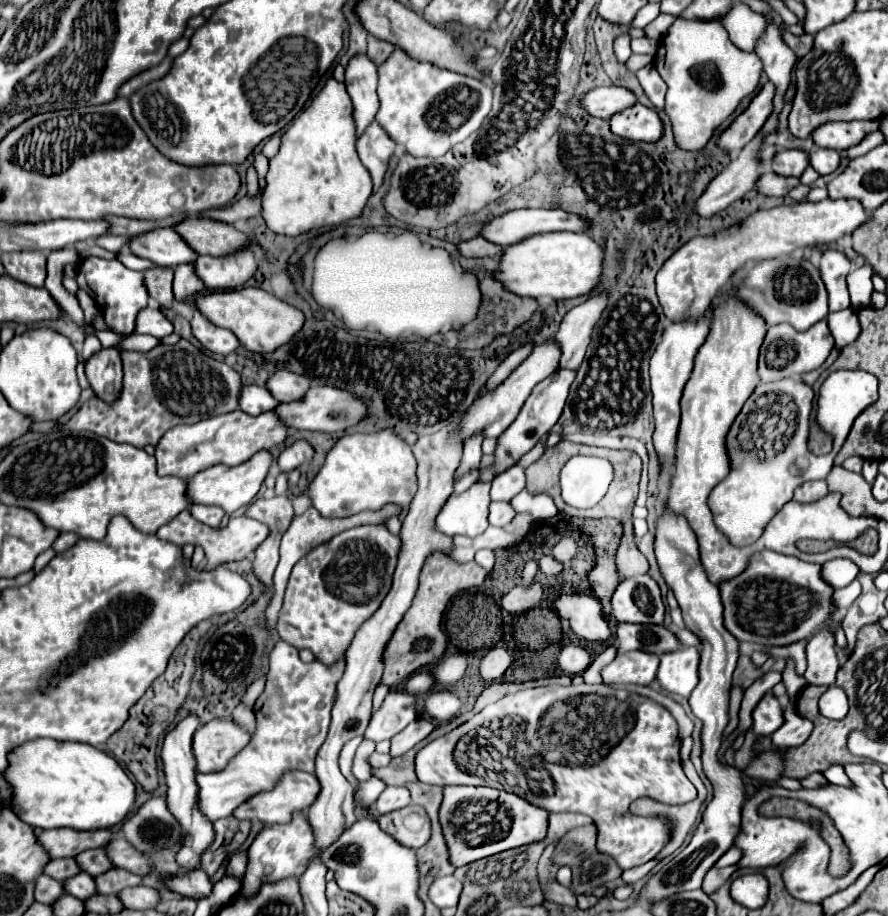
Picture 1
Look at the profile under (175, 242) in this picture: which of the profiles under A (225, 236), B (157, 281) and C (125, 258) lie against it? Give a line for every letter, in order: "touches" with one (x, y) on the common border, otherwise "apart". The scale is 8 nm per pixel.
A: touches (186, 242)
B: touches (164, 266)
C: touches (140, 256)

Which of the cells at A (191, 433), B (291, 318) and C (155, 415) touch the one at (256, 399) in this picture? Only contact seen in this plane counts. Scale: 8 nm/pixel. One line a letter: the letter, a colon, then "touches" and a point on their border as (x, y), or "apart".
A: touches (252, 414)
B: apart
C: touches (238, 395)

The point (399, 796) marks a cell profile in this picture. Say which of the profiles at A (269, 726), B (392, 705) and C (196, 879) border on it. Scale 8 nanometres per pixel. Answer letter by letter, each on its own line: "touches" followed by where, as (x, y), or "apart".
A: apart
B: apart
C: apart

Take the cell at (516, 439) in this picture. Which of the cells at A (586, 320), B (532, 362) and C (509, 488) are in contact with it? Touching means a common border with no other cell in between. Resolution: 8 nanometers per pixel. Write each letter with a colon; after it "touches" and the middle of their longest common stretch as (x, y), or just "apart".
A: touches (567, 368)
B: touches (527, 398)
C: touches (501, 471)

